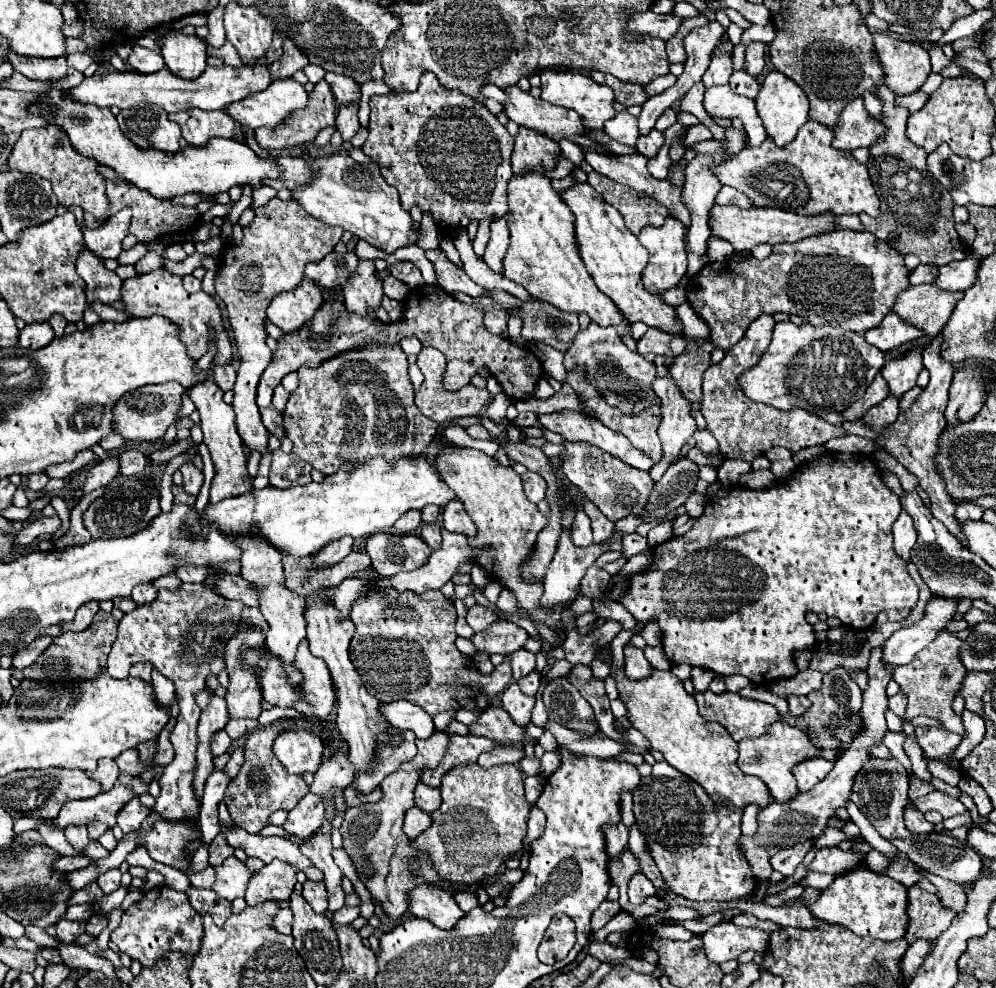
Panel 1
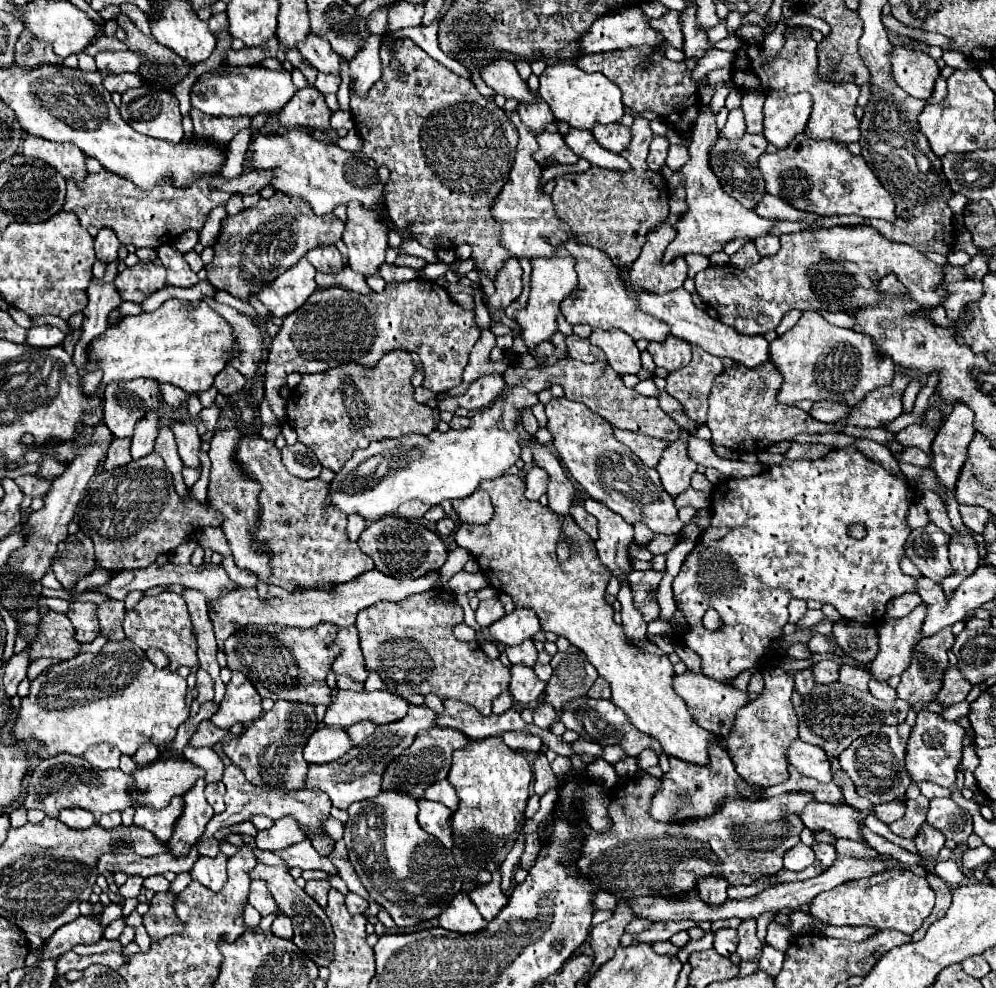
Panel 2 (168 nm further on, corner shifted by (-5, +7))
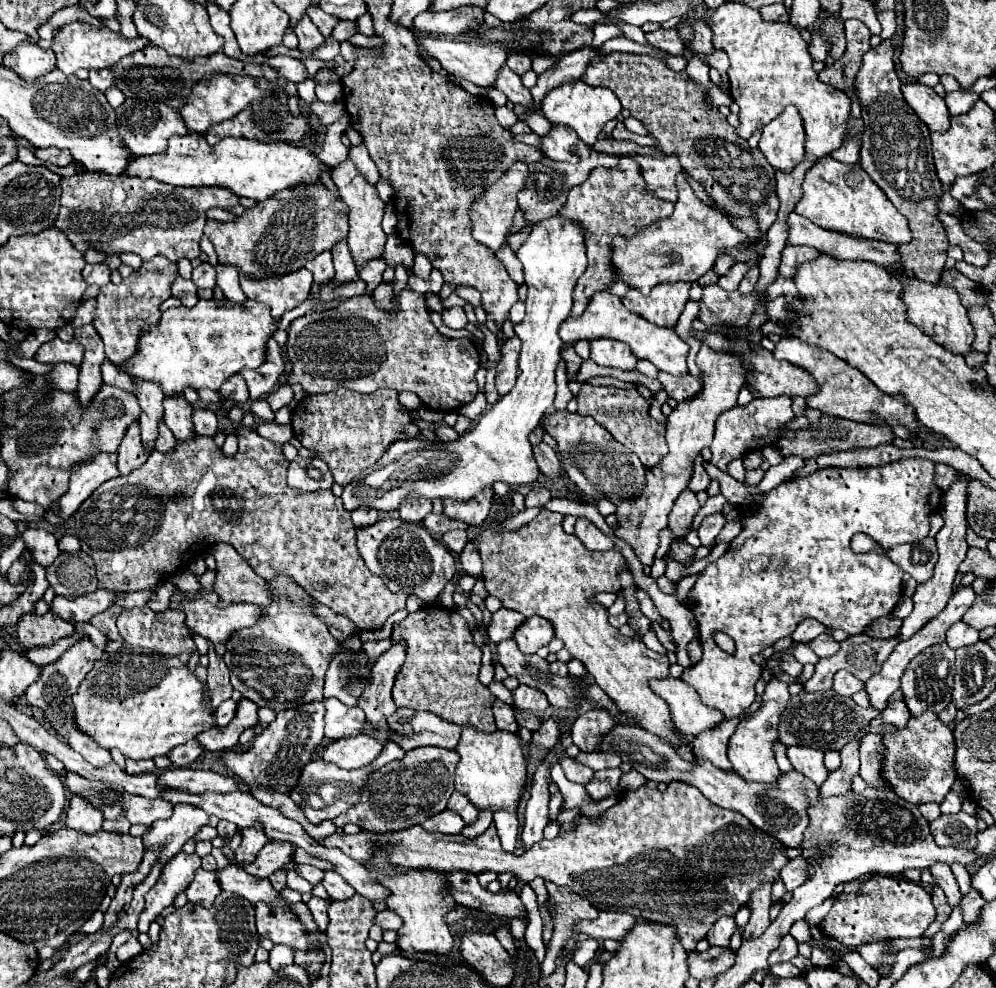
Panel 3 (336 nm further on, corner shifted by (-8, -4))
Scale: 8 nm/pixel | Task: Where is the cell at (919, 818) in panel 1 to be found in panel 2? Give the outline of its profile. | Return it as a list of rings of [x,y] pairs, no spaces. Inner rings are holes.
[[[923,823],[921,835],[915,837],[915,845],[917,845],[921,859],[925,859],[925,861],[937,859],[939,851],[945,847],[945,837],[939,831],[935,831],[933,827],[929,827],[927,823]]]

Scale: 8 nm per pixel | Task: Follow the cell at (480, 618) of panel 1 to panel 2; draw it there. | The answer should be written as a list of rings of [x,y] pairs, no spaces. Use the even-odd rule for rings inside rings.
[[[493,597],[493,599],[481,601],[475,615],[477,615],[477,623],[479,623],[481,627],[489,627],[489,625],[493,625],[497,619],[505,617],[505,607],[503,607],[503,603],[501,603],[497,597]]]

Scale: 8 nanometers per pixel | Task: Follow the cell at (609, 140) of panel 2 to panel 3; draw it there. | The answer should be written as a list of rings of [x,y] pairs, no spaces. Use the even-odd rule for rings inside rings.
[[[576,142],[574,152],[580,154],[580,166],[572,166],[572,164],[560,164],[554,162],[550,158],[542,158],[540,162],[536,162],[536,166],[530,166],[530,174],[528,174],[528,182],[524,192],[520,192],[520,208],[526,210],[526,224],[534,224],[546,218],[552,218],[560,206],[566,202],[566,194],[572,186],[584,182],[590,174],[590,170],[598,168],[598,166],[616,166],[616,162],[620,162],[618,154],[606,154],[606,152],[596,152],[594,148],[590,148],[584,142]]]

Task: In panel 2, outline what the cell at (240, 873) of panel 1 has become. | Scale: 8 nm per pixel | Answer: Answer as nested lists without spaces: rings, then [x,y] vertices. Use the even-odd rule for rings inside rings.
[[[217,853],[217,857],[199,855],[197,863],[191,869],[191,877],[211,891],[221,891],[221,887],[227,881],[225,867],[227,867],[227,857],[223,853]]]

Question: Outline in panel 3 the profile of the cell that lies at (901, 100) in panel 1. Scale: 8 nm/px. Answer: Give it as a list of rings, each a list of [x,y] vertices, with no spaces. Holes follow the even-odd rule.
[[[958,90],[958,92],[946,92],[946,96],[944,96],[946,106],[948,106],[948,110],[950,110],[952,116],[968,112],[972,108],[972,102],[976,102],[976,98],[980,98],[980,96],[972,94],[972,92],[962,92],[962,90]]]

